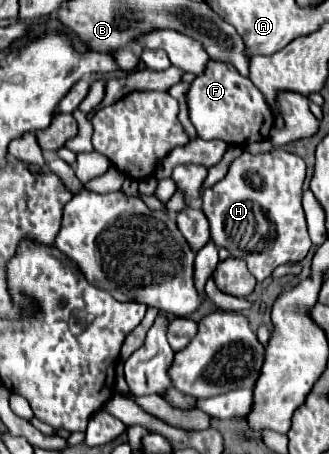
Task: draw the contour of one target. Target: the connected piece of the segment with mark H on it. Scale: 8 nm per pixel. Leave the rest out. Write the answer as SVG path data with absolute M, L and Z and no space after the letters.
M283 148L261 154L243 152L233 160L227 176L201 194L203 214L211 226L211 240L217 248L229 250L233 258L245 260L257 282L269 278L275 266L303 260L311 248L301 206L303 180L305 162L297 154Z

